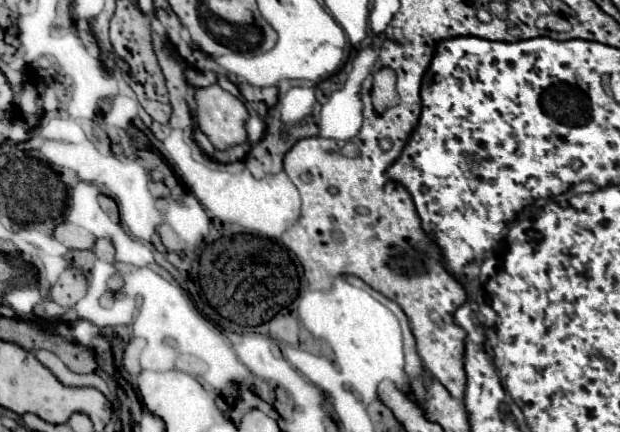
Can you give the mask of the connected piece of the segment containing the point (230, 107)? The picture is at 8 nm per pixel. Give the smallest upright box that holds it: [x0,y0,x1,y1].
[195,85,249,151]

